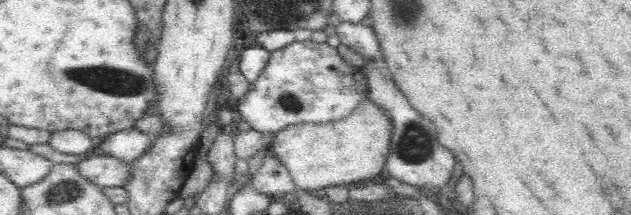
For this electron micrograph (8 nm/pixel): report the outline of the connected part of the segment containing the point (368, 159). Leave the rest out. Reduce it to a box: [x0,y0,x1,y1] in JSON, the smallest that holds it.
[270,94,395,194]

